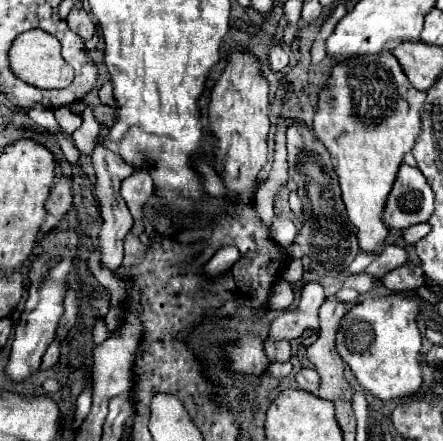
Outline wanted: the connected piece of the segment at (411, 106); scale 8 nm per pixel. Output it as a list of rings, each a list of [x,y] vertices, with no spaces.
[[[392,52],[354,56],[348,64],[332,68],[328,92],[318,88],[314,132],[330,152],[338,174],[342,200],[350,222],[358,228],[358,244],[364,252],[380,252],[388,228],[382,220],[386,198],[396,180],[402,156],[412,150],[420,134],[420,114],[426,92],[416,90]]]

